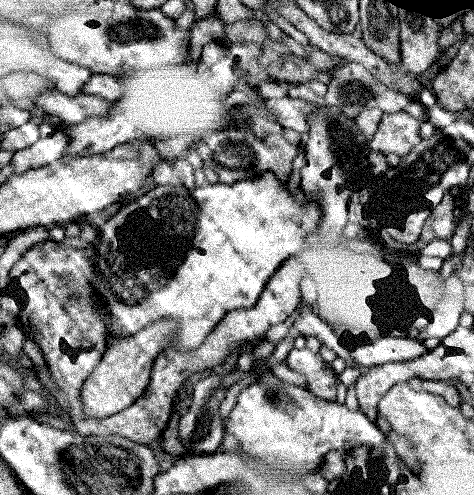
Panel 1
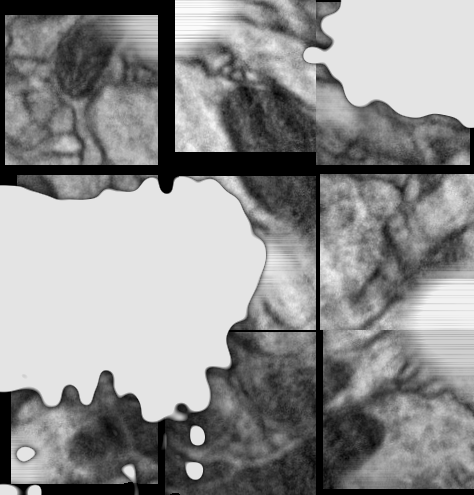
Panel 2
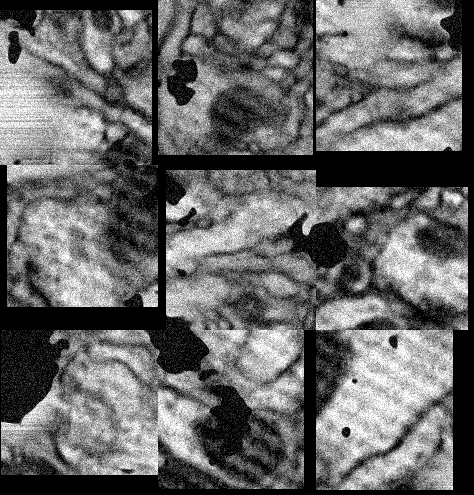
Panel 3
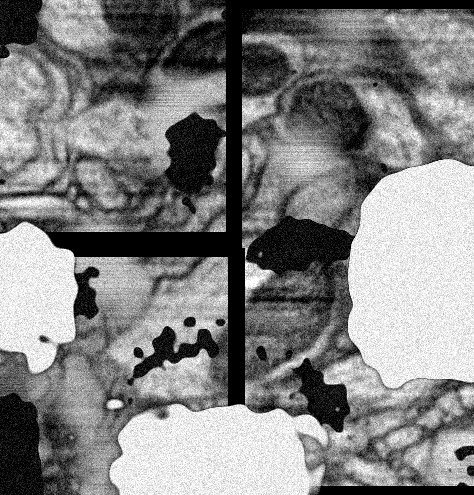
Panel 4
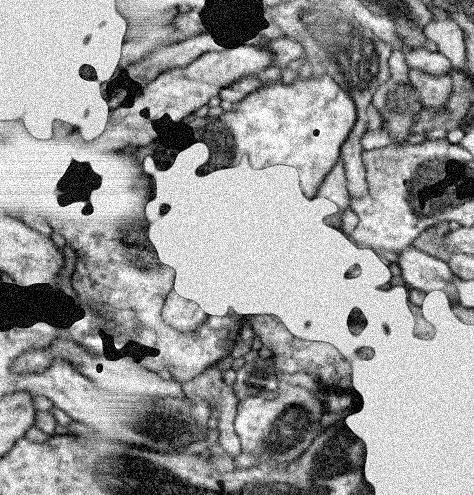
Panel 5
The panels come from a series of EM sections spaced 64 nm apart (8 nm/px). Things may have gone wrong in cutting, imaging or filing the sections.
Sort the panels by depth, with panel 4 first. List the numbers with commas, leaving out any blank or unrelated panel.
4, 1, 3, 2, 5

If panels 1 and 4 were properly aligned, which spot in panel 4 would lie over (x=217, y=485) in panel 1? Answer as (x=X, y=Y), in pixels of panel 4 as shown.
(x=199, y=77)

